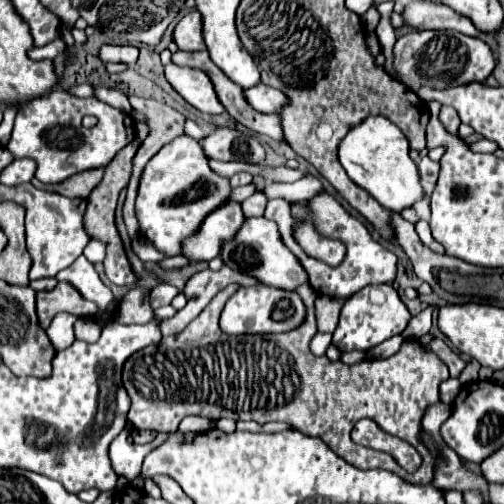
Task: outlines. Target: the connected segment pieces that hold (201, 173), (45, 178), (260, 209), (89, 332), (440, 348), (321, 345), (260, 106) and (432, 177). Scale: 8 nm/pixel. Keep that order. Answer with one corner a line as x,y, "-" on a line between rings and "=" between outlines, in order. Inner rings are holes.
182,134
162,146
146,164
136,196
136,218
140,238
152,242
152,246
166,256
180,256
182,242
200,230
206,214
224,206
230,200
230,180
226,176
214,174
208,164
208,156
202,146
=
58,88
54,94
46,98
38,98
26,106
26,110
18,110
14,120
12,138
6,144
14,158
32,158
36,160
36,178
44,184
56,184
66,180
68,176
106,166
114,158
114,154
124,148
134,138
134,120
96,98
78,98
-
90,114
98,122
92,128
82,126
82,118
=
258,194
246,198
246,200
242,202
242,212
244,212
244,216
246,216
246,218
250,218
250,216
264,216
266,202
268,202
268,198
266,198
266,196
258,196
=
80,318
78,320
78,330
76,330
78,340
96,342
100,338
100,332
102,332
102,328
94,320
90,320
90,318
=
432,338
432,342
428,342
426,348
428,348
430,352
434,352
434,354
450,368
450,376
452,376
452,378
458,378
458,374
464,370
466,362
464,362
456,352
452,352
440,338
=
318,332
318,334
312,338
312,342
310,342
312,354
314,354
314,356
324,356
330,342
332,342
332,334
322,334
322,332
=
260,84
260,86
254,86
254,88
248,88
246,92
246,100
260,112
264,114
274,114
274,112
280,112
282,108
286,108
290,104
290,98
286,98
286,94
282,94
280,90
276,88
270,88
266,84
=
424,156
418,164
418,170
420,170
420,180
422,180
422,186
424,190
430,194
436,186
436,180
438,180
438,172
440,172
440,164
430,160
428,156

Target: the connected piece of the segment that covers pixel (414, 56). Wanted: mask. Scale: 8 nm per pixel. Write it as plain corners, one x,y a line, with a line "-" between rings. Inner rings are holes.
414,30
400,36
394,44
394,76
412,92
418,92
420,86
444,90
470,82
484,84
494,66
496,62
492,50
482,38
466,36
454,30

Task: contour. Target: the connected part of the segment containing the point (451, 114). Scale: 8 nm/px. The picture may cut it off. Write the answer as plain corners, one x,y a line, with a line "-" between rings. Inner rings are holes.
442,106
442,110
440,110
440,122
442,122
442,126
452,134
452,136
456,136
456,138
460,138
458,136
458,126
460,126
460,118
458,118
458,114
454,112
454,110
450,110
450,106

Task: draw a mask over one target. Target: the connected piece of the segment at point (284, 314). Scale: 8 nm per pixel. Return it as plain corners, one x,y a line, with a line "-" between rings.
254,284
248,288
240,288
234,296
230,296
220,314
220,330
226,334
276,334
276,332
290,332
298,328
304,320
306,320
306,306
296,292

